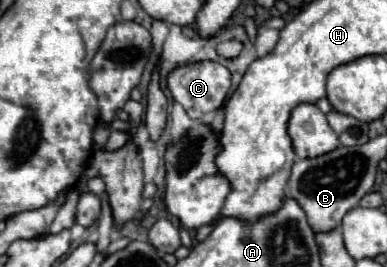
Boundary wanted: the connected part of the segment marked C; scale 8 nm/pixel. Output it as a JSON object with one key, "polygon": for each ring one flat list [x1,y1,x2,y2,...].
{"polygon":[[196,62,196,64,176,66,168,74,166,84,174,96,174,102,178,102,192,120,198,120,202,118,202,114,218,110,224,104,226,94,230,90,230,70,220,62]]}

